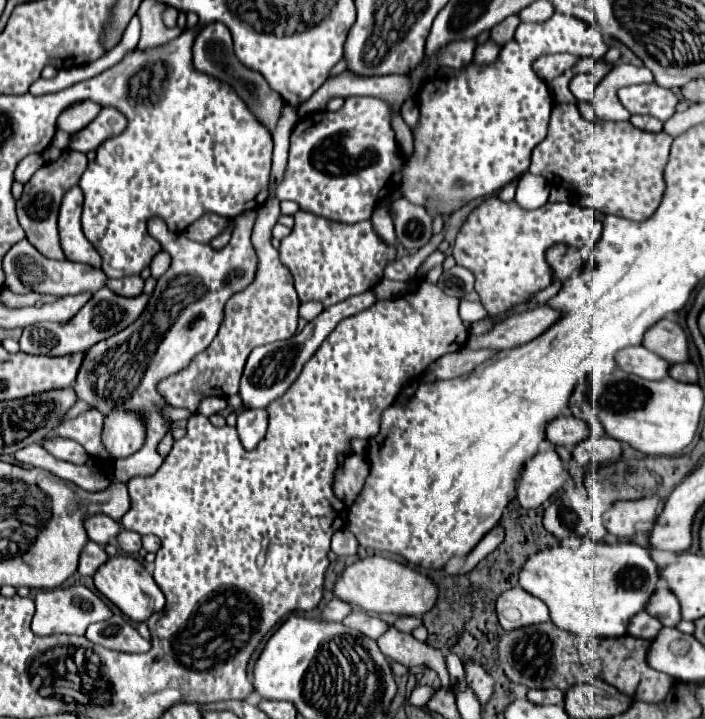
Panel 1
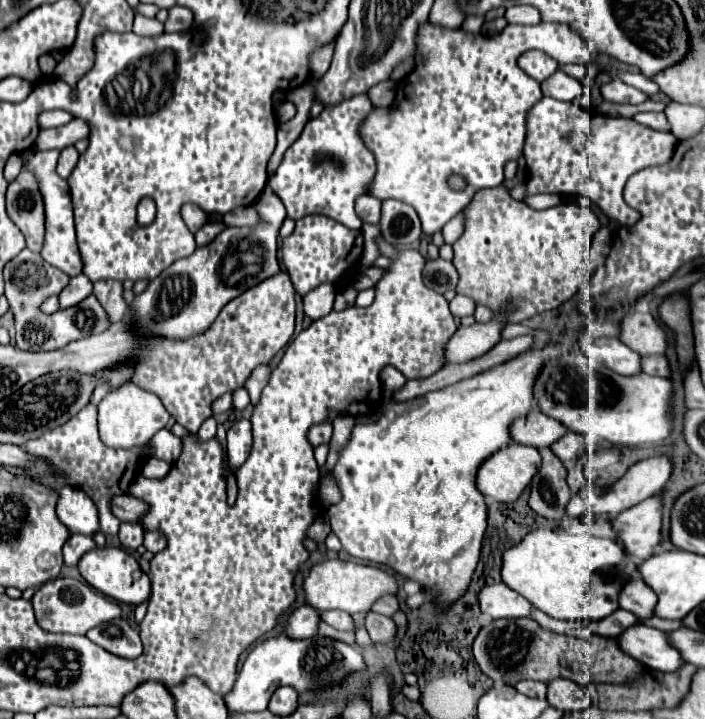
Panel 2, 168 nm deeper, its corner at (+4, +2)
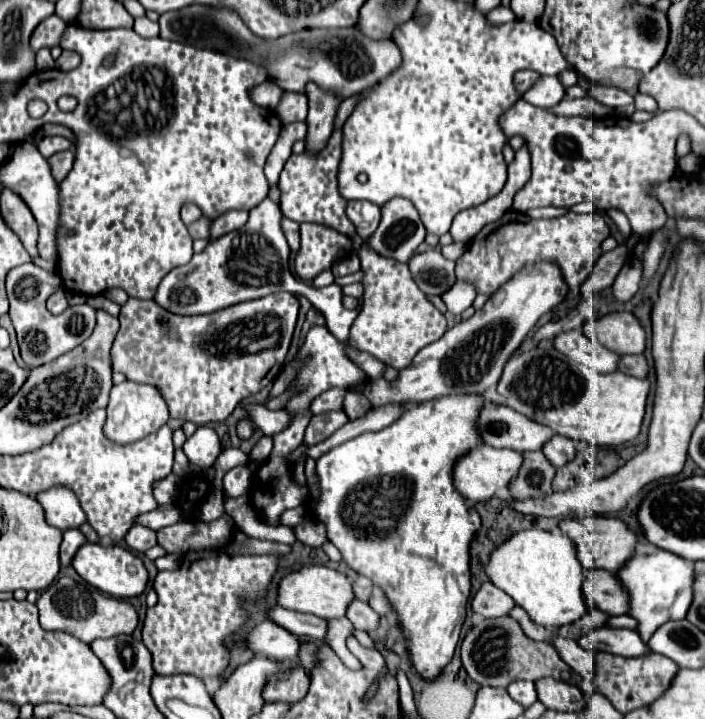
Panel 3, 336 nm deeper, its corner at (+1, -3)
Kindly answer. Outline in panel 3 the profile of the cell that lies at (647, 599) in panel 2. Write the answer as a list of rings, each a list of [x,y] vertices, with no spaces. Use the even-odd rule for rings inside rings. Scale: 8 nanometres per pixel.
[[[603,569],[583,571],[583,593],[589,609],[601,609],[607,615],[625,615],[629,609],[629,595],[619,585],[615,573]]]

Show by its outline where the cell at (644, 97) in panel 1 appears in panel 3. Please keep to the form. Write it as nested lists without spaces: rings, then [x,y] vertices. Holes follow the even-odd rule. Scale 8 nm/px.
[[[591,85],[591,89],[587,91],[589,97],[593,97],[595,101],[607,105],[607,107],[625,107],[629,103],[633,103],[633,97],[623,91],[623,89],[617,89],[617,87],[605,87],[605,85]]]

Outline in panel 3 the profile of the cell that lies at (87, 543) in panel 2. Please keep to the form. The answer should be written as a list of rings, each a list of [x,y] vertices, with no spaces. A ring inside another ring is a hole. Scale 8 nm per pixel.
[[[67,529],[63,531],[63,541],[61,541],[61,565],[69,565],[77,549],[85,543],[87,539],[79,529]]]

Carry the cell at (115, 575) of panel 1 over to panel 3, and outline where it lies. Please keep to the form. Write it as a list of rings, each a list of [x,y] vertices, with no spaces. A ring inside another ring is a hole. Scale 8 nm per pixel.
[[[87,541],[75,553],[73,567],[89,585],[97,587],[99,591],[103,591],[111,597],[119,597],[119,599],[129,599],[129,597],[141,595],[147,585],[147,569],[145,569],[143,561],[121,545],[101,545],[101,543]]]

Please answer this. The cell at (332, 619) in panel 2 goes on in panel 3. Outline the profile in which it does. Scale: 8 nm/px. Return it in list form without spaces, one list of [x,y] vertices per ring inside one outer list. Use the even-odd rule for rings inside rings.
[[[279,605],[267,609],[265,617],[269,621],[273,621],[275,625],[283,627],[285,631],[293,633],[293,635],[309,635],[309,637],[313,637],[317,641],[321,641],[325,637],[325,631],[327,631],[327,621],[323,621],[323,619],[319,619],[315,615],[283,609]]]

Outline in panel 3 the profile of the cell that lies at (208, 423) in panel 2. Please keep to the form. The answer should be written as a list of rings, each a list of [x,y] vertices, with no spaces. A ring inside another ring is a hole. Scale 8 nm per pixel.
[[[199,427],[185,441],[183,451],[185,451],[191,465],[197,465],[201,469],[209,469],[215,465],[219,453],[221,453],[221,443],[219,443],[217,433],[211,427]]]

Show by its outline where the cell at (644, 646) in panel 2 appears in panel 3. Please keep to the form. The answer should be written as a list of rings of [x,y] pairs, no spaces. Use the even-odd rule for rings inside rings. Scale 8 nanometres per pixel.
[[[599,627],[589,635],[582,636],[577,641],[583,649],[607,651],[621,657],[639,657],[649,651],[649,647],[641,641],[637,631],[633,629],[613,629],[613,627]]]

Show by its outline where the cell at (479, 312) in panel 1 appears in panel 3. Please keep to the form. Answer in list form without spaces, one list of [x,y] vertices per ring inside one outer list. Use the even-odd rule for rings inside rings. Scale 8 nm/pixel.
[[[455,281],[455,285],[441,295],[441,299],[449,313],[461,315],[467,307],[473,305],[475,295],[477,295],[477,289],[471,281]]]

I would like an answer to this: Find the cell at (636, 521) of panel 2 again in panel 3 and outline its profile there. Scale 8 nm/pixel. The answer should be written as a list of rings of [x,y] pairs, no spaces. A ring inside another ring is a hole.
[[[565,517],[559,523],[559,527],[573,541],[577,557],[579,557],[583,567],[597,565],[597,567],[613,573],[613,571],[621,569],[625,565],[625,561],[635,553],[633,545],[637,541],[637,535],[631,529],[627,529],[623,525],[623,521],[619,521],[619,519],[611,519],[611,517]]]

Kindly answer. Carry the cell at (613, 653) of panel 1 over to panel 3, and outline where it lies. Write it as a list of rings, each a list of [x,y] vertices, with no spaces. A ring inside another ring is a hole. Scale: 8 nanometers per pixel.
[[[511,617],[483,619],[473,625],[461,643],[461,661],[467,675],[479,685],[507,687],[511,681],[529,679],[537,681],[541,677],[563,679],[563,661],[557,651],[547,643],[529,641],[521,627]]]

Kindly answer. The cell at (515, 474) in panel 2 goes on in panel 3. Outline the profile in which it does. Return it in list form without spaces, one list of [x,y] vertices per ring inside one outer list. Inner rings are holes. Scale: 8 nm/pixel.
[[[477,445],[475,449],[471,449],[469,453],[457,459],[451,471],[451,477],[453,477],[455,489],[465,497],[467,503],[479,503],[495,497],[495,491],[509,487],[511,479],[515,477],[515,471],[519,471],[519,461],[521,461],[521,455],[517,451]]]

